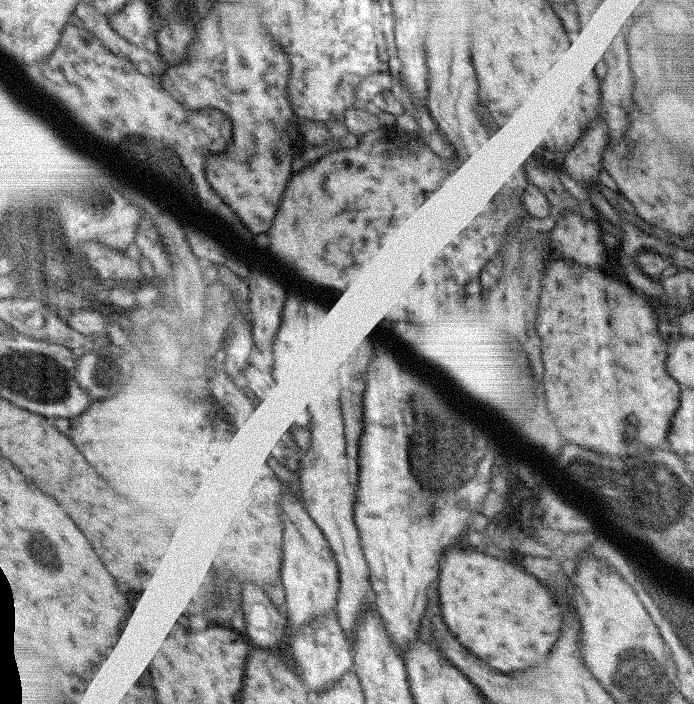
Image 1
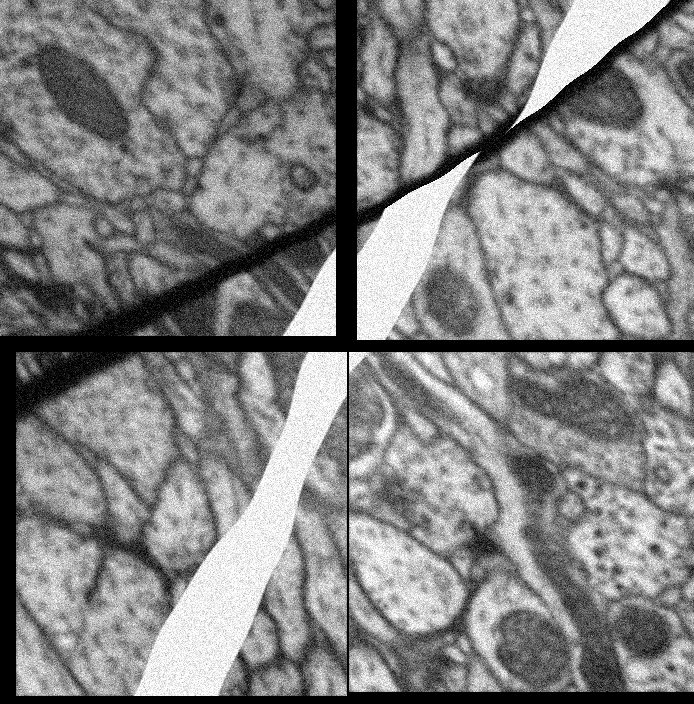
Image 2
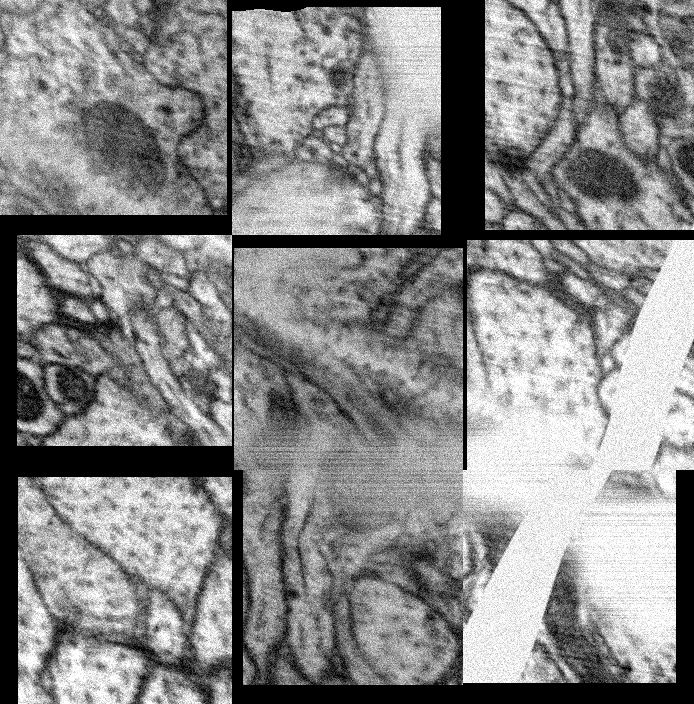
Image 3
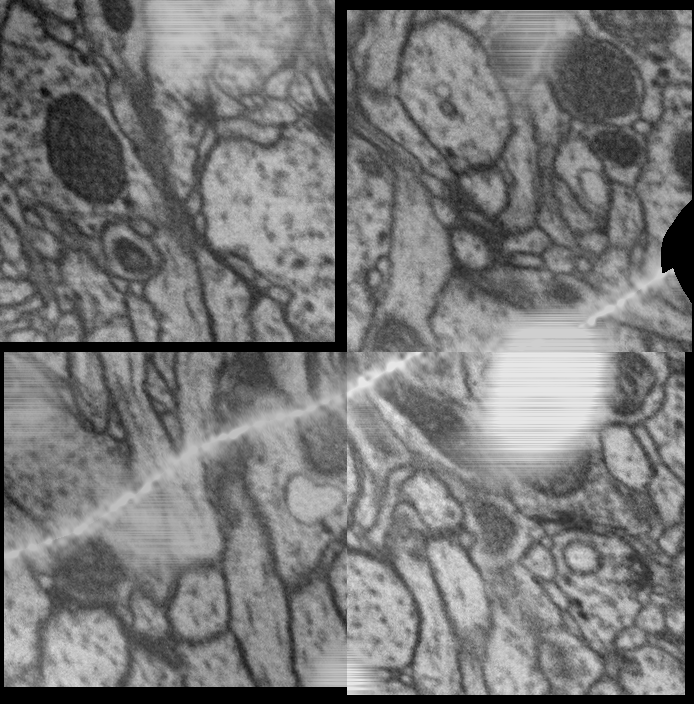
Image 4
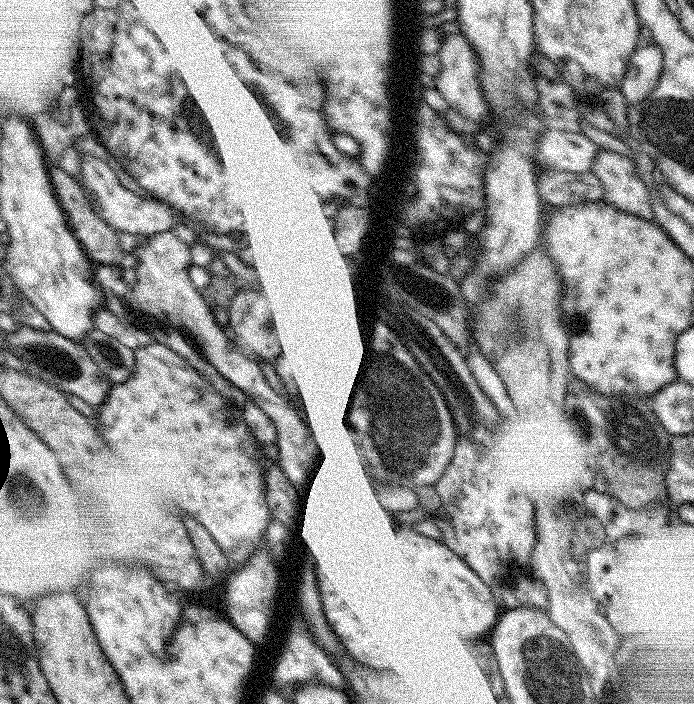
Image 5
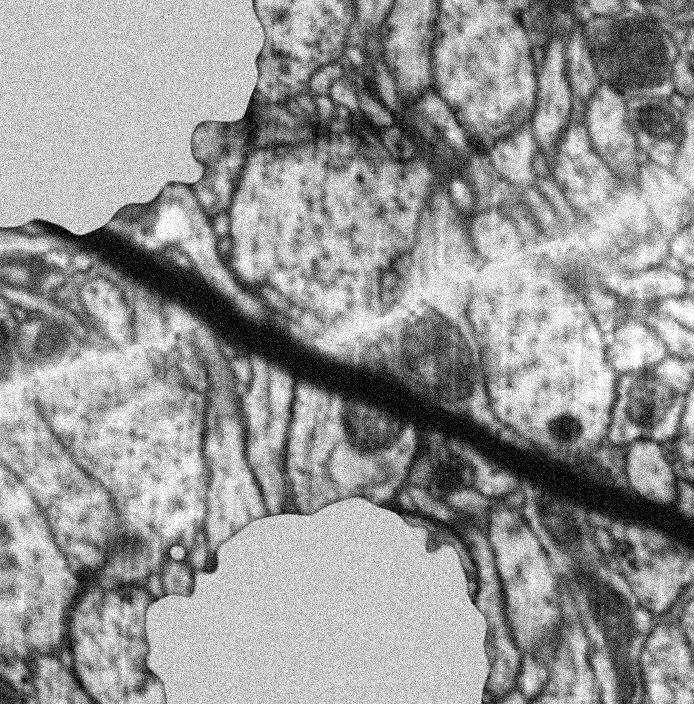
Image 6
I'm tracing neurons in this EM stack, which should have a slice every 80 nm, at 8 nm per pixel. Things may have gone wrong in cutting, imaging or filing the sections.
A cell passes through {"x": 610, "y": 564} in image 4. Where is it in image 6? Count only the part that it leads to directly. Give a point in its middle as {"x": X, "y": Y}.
{"x": 663, "y": 553}

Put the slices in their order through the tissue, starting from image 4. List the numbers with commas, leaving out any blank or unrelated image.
4, 6, 1, 3, 2, 5

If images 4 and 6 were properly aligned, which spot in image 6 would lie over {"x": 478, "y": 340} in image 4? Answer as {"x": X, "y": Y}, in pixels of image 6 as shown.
{"x": 515, "y": 325}

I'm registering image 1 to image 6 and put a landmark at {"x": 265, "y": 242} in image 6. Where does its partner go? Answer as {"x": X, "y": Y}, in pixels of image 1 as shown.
{"x": 311, "y": 246}

